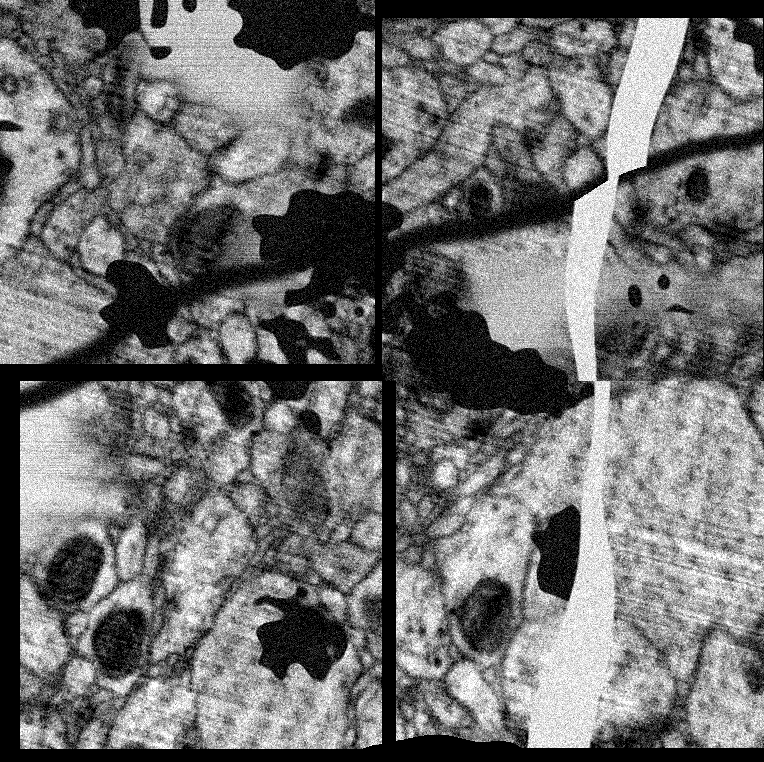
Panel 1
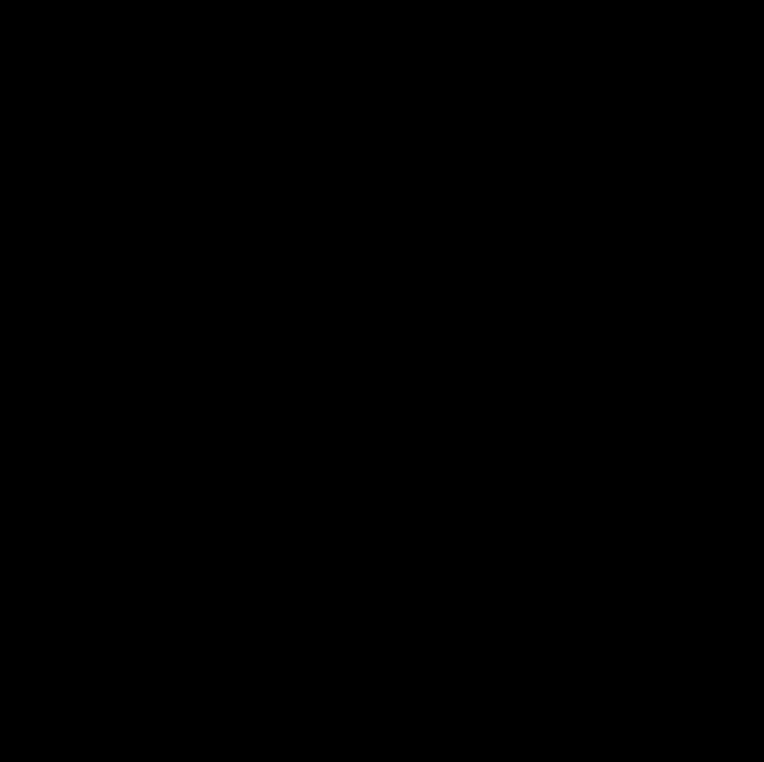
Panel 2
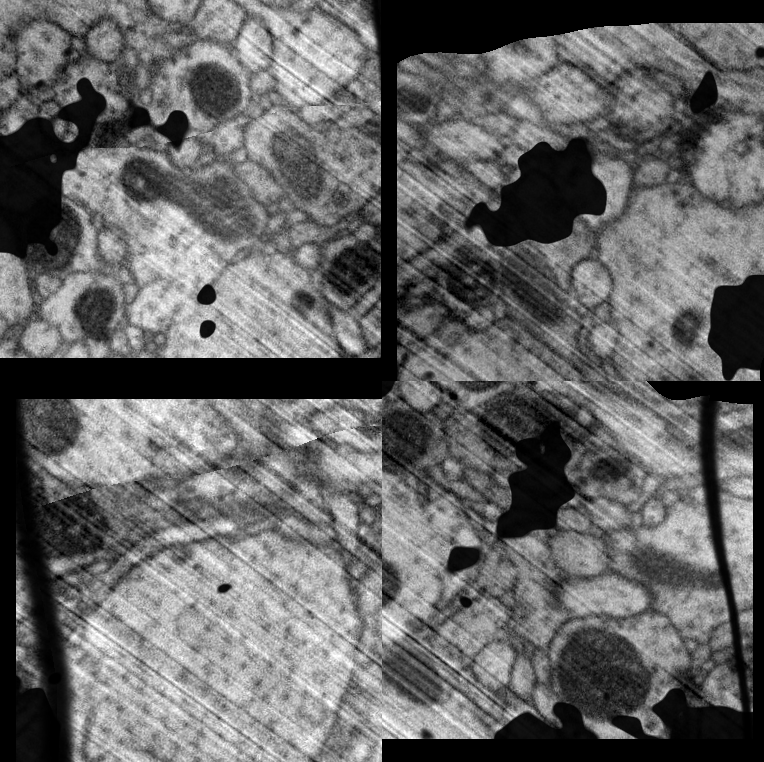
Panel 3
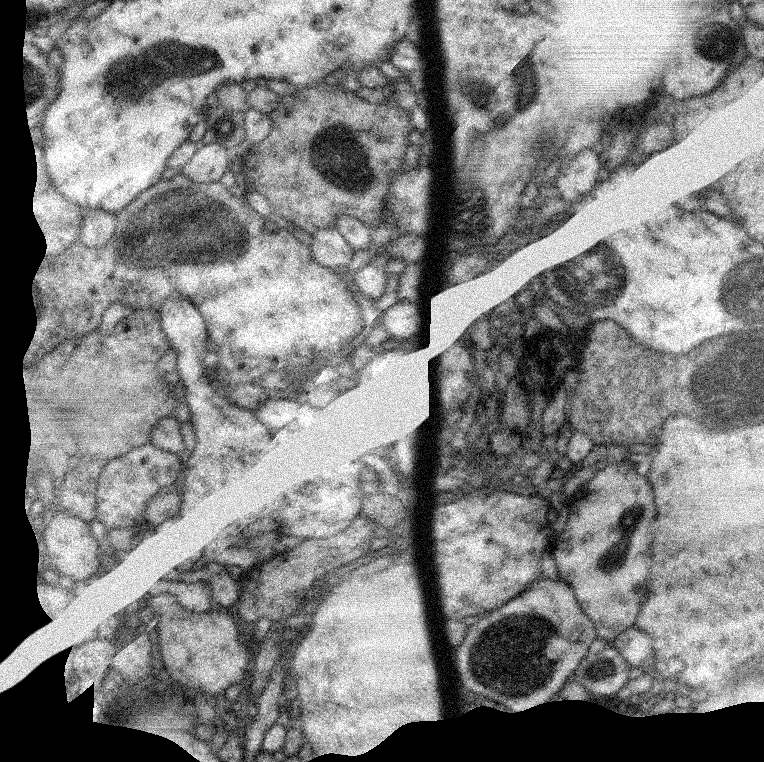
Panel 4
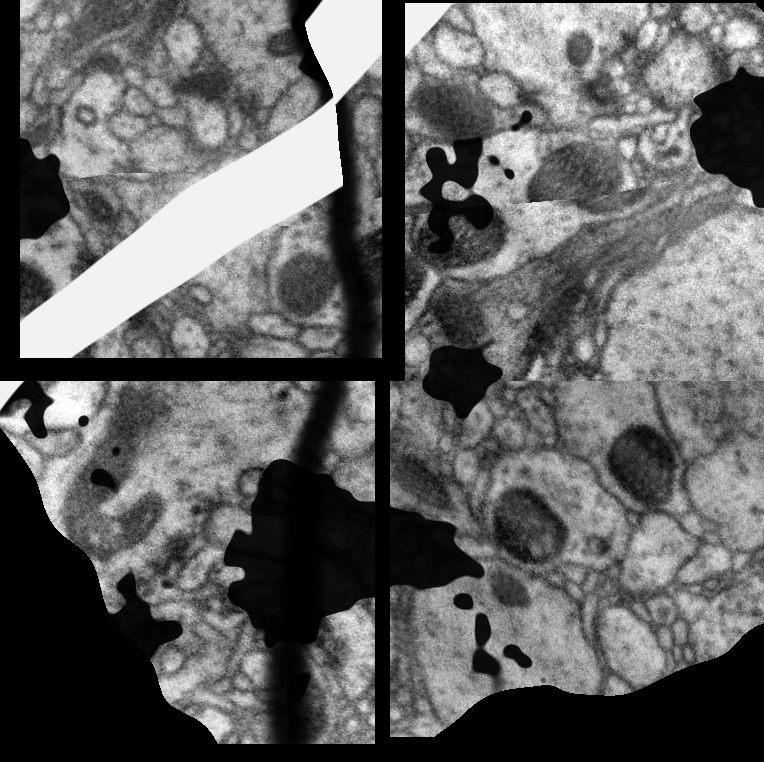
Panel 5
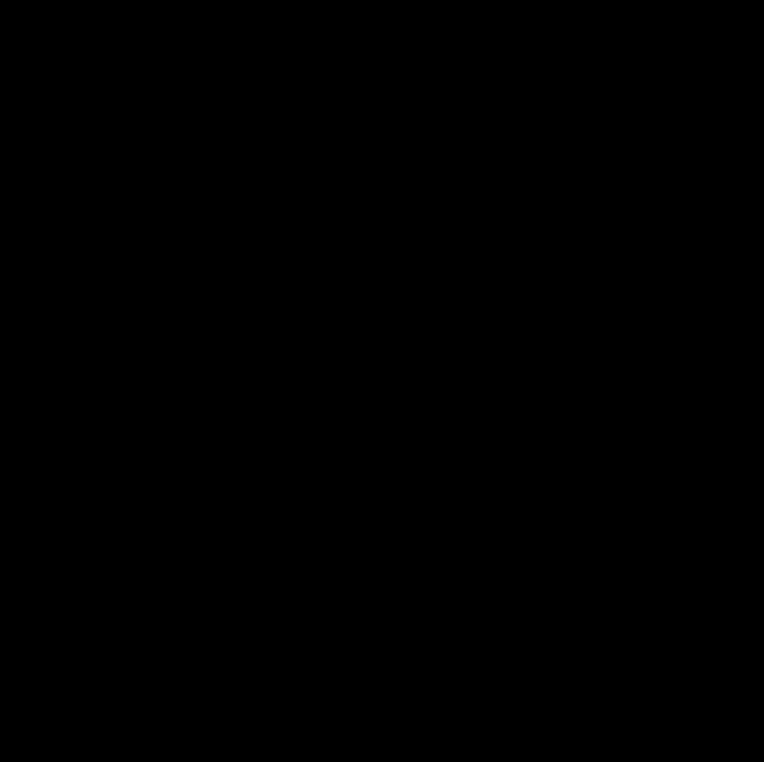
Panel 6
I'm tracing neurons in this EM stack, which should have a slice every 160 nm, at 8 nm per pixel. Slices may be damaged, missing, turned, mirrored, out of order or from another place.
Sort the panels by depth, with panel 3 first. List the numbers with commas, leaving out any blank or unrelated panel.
3, 1, 5, 4

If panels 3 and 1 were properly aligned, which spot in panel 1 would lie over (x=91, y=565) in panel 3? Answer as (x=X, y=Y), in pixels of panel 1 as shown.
(x=500, y=420)

